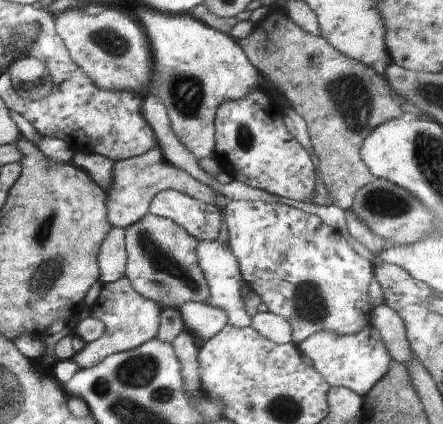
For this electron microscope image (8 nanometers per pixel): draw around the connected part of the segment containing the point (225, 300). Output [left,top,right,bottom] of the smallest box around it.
[197,238,253,327]

